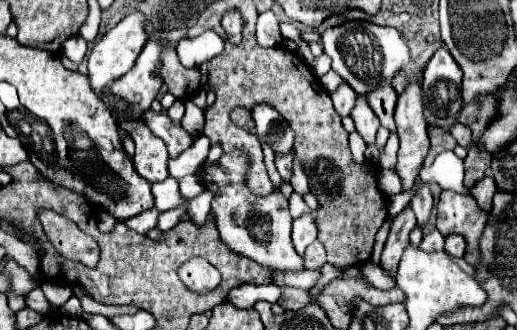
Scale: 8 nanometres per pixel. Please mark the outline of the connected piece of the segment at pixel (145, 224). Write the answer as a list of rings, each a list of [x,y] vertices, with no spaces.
[[[152,208],[152,210],[148,210],[148,212],[142,212],[142,214],[134,216],[134,218],[124,220],[124,224],[126,224],[130,230],[136,230],[136,232],[140,232],[140,234],[146,234],[148,230],[154,228],[156,218],[158,218],[158,210]]]

